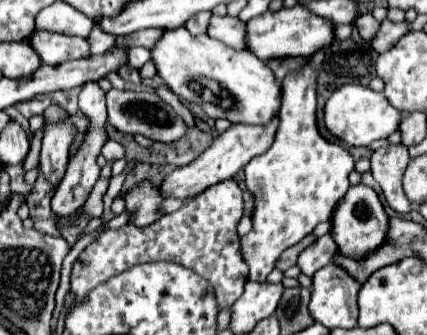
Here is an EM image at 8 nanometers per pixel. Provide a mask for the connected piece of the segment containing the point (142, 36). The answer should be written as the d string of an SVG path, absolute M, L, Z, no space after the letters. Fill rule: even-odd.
M147 28L147 30L137 30L133 34L121 36L117 38L117 44L125 44L125 46L145 46L151 48L155 46L155 42L159 42L159 38L165 34L165 30L159 28Z

